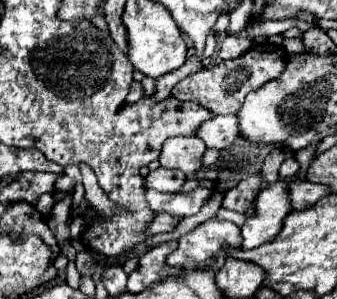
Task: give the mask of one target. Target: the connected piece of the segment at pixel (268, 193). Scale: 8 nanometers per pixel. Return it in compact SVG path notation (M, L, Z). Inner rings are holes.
M294 178L278 180L276 184L270 184L266 190L258 194L256 200L256 214L246 218L246 224L242 226L242 246L256 248L264 242L270 242L278 236L282 230L282 222L290 212L290 198L288 198L288 184Z

